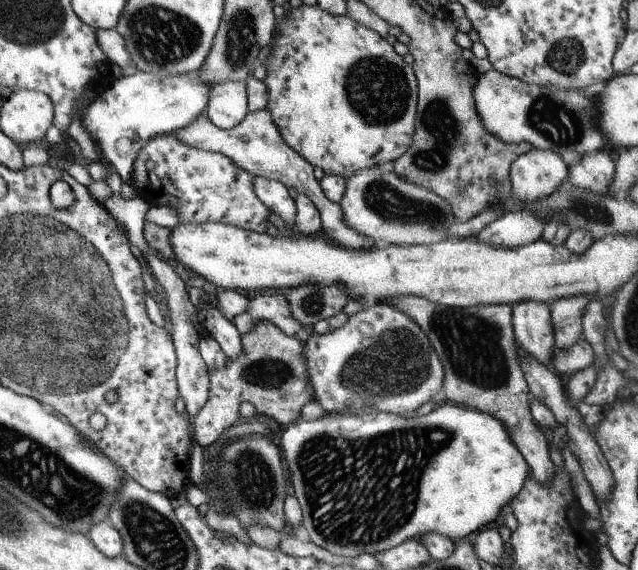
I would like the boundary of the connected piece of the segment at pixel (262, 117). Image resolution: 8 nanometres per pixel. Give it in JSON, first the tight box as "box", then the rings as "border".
{"box":[173,109,374,249],"border":[[[266,109],[248,112],[240,123],[228,130],[215,127],[203,113],[200,113],[192,123],[178,129],[173,135],[176,135],[176,139],[180,139],[180,142],[188,147],[196,147],[196,149],[220,153],[228,157],[232,164],[253,177],[278,181],[287,189],[294,189],[297,194],[306,195],[318,211],[321,232],[332,243],[336,243],[340,247],[348,247],[348,249],[367,249],[368,246],[374,246],[360,233],[356,233],[356,231],[348,229],[348,225],[344,225],[338,204],[330,203],[328,199],[325,199],[318,181],[314,178],[313,167],[284,143],[278,127],[272,122],[272,117]]]}

